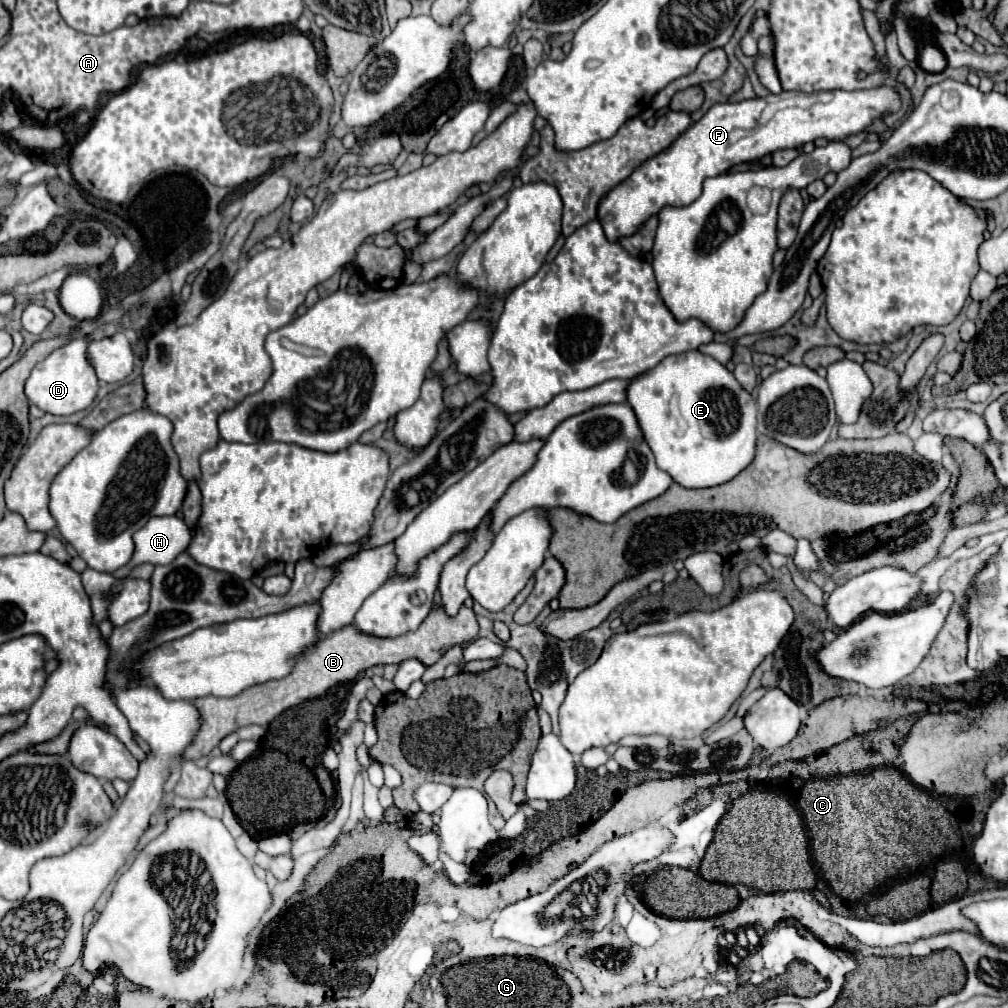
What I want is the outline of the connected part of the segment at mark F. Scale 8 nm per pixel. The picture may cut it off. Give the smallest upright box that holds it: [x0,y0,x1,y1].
[598,86,900,242]

